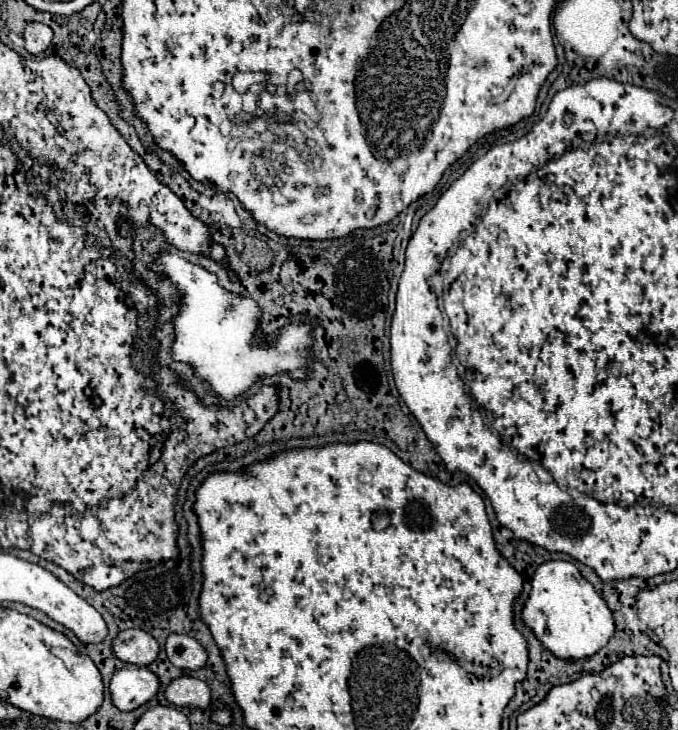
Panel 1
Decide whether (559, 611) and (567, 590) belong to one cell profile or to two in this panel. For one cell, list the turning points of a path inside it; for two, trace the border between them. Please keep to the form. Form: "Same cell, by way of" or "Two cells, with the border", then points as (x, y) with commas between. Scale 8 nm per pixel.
Same cell, by way of (562, 601)

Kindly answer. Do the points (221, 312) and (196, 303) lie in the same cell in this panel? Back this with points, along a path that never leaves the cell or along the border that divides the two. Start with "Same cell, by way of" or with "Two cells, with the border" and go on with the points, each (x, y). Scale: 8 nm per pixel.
Same cell, by way of (209, 306)

